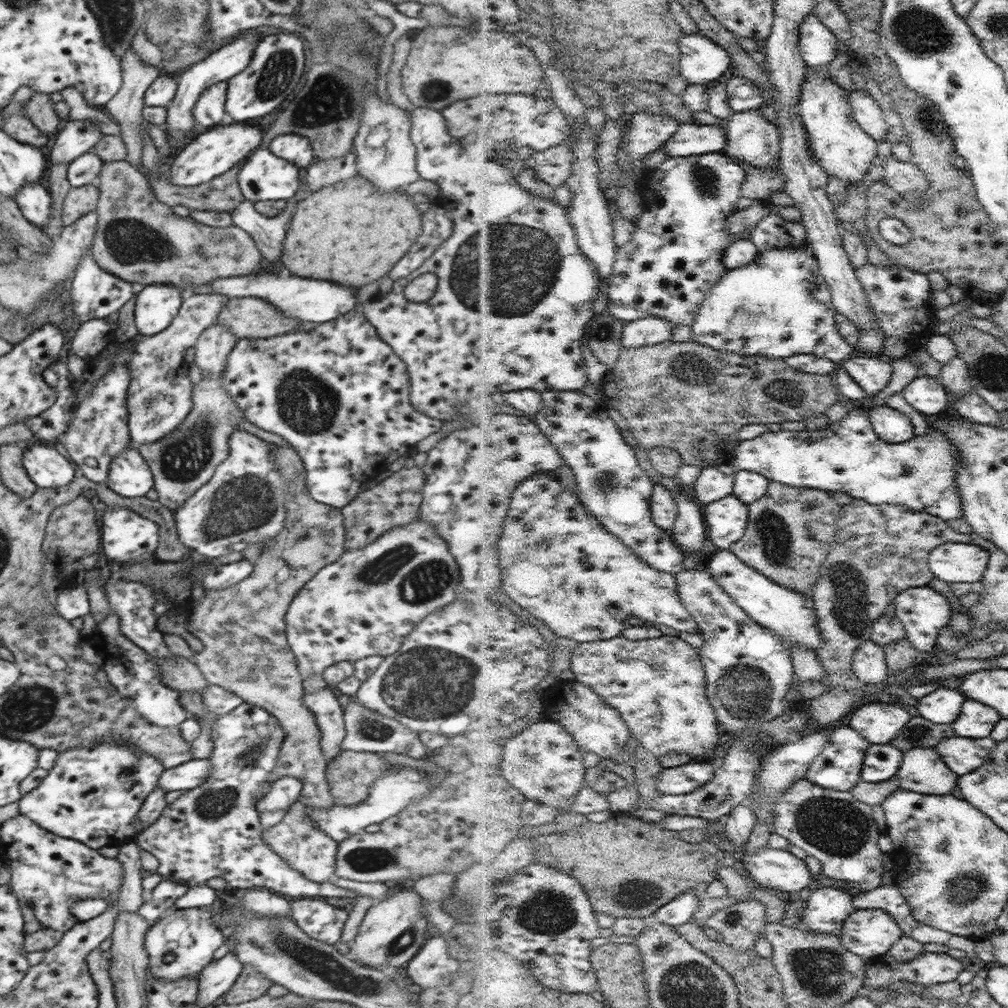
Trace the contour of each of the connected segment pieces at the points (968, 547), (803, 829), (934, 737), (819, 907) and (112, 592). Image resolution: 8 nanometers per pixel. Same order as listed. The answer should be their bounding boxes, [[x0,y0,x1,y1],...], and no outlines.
[[929,542,989,583],[774,779,887,891],[892,715,954,753],[802,887,858,933],[102,571,173,659]]

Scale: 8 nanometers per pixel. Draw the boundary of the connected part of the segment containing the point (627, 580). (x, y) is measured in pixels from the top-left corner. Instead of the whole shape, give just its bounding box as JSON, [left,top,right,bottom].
[499,472,703,643]

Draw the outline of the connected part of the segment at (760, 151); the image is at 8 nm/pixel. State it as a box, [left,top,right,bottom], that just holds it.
[724,108,783,169]

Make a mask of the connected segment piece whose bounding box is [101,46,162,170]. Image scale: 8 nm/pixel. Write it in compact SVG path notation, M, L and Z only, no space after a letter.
M132 46L124 52L120 59L123 78L121 89L101 107L120 125L121 131L119 135L123 138L125 147L127 148L126 160L131 165L142 170L140 160L142 157L143 141L140 123L144 120L141 113L142 108L145 107L143 98L148 87L162 74L162 71L157 66L143 63L143 60L139 59L137 52Z

